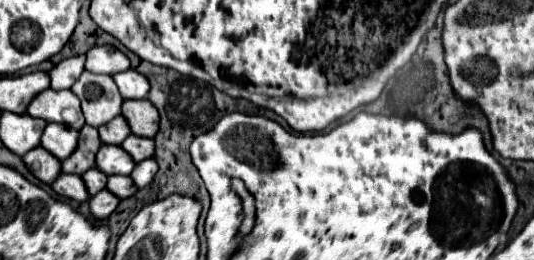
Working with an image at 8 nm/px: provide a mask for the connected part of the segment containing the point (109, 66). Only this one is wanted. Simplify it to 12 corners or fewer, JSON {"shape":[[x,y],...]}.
{"shape":[[111,45],[87,51],[91,73],[127,71],[125,53]]}

